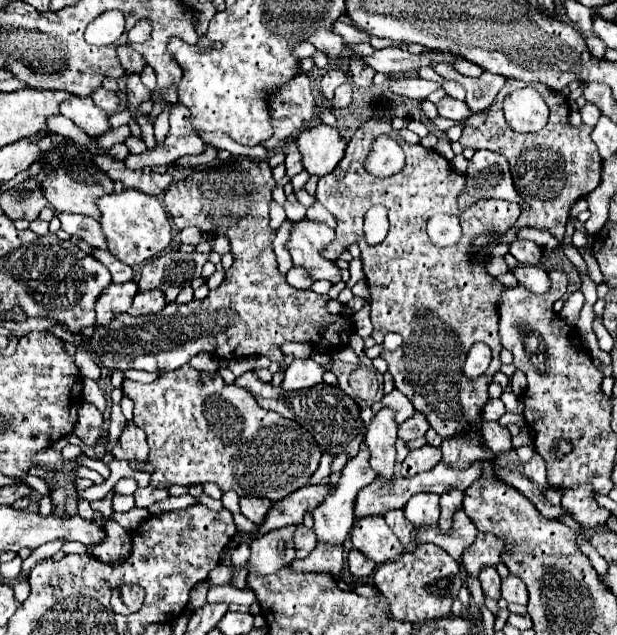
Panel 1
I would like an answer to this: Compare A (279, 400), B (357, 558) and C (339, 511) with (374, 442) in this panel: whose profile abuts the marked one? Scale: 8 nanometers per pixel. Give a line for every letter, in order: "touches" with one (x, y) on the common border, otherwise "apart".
A: touches (365, 435)
B: apart
C: touches (369, 462)

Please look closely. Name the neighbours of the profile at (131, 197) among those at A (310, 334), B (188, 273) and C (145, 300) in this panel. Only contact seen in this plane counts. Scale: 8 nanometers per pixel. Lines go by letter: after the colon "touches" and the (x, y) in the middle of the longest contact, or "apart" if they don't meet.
A: touches (166, 210)
B: touches (152, 259)
C: apart

